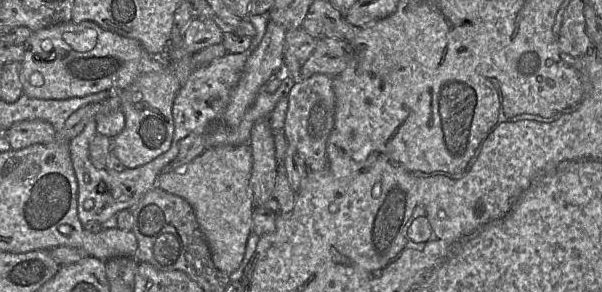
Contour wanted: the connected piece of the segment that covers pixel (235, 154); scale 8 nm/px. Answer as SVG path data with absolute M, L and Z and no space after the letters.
M248 144L217 145L206 148L180 171L162 172L156 186L184 198L193 208L199 227L211 250L214 265L230 275L244 258L252 232L253 207L249 180L252 154Z

